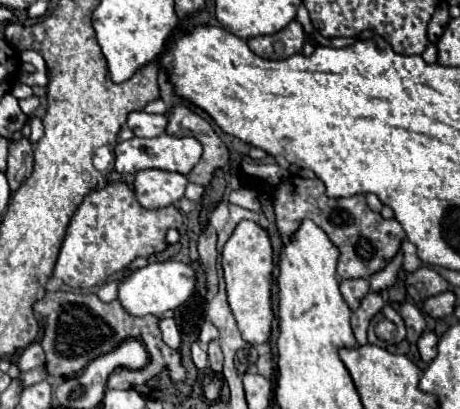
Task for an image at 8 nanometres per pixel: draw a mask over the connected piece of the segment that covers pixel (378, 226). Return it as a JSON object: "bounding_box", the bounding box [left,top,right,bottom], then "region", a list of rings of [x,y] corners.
{"bounding_box":[274,177,406,279],"region":[[[290,177],[282,181],[274,191],[274,211],[278,213],[278,229],[286,237],[292,237],[294,229],[298,229],[302,219],[312,219],[322,231],[326,231],[326,235],[340,251],[340,279],[370,279],[394,259],[406,237],[402,225],[396,219],[382,219],[380,213],[370,211],[364,195],[332,199],[326,195],[326,187],[320,179],[294,177],[292,181]]]}

